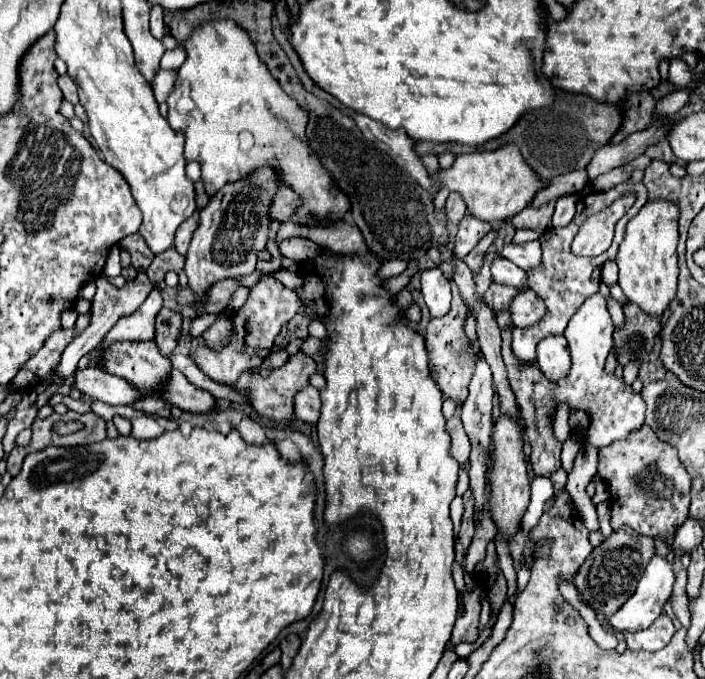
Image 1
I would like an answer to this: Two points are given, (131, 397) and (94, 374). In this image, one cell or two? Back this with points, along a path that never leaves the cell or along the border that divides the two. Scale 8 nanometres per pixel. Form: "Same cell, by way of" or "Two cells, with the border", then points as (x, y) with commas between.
Same cell, by way of (113, 385)

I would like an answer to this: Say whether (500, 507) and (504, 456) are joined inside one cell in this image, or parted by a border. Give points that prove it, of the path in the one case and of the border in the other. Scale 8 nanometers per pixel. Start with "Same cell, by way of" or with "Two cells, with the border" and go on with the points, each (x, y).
Same cell, by way of (498, 482)

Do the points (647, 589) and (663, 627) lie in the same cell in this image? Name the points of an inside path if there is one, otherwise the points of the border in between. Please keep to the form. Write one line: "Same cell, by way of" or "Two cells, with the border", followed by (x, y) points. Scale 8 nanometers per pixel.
Two cells, with the border (623, 632), (645, 630), (665, 611)

